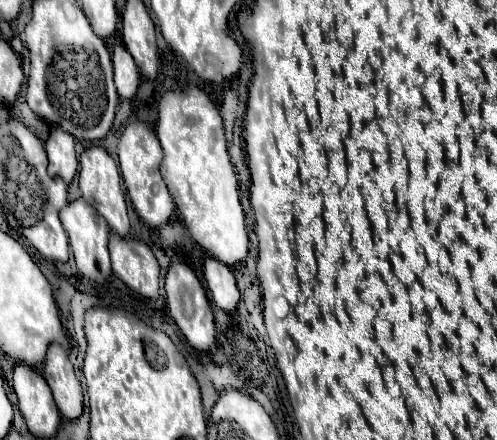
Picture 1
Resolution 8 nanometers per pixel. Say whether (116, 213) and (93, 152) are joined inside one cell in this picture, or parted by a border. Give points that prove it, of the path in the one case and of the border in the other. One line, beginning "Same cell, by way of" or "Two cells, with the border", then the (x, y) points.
Same cell, by way of (104, 182)

